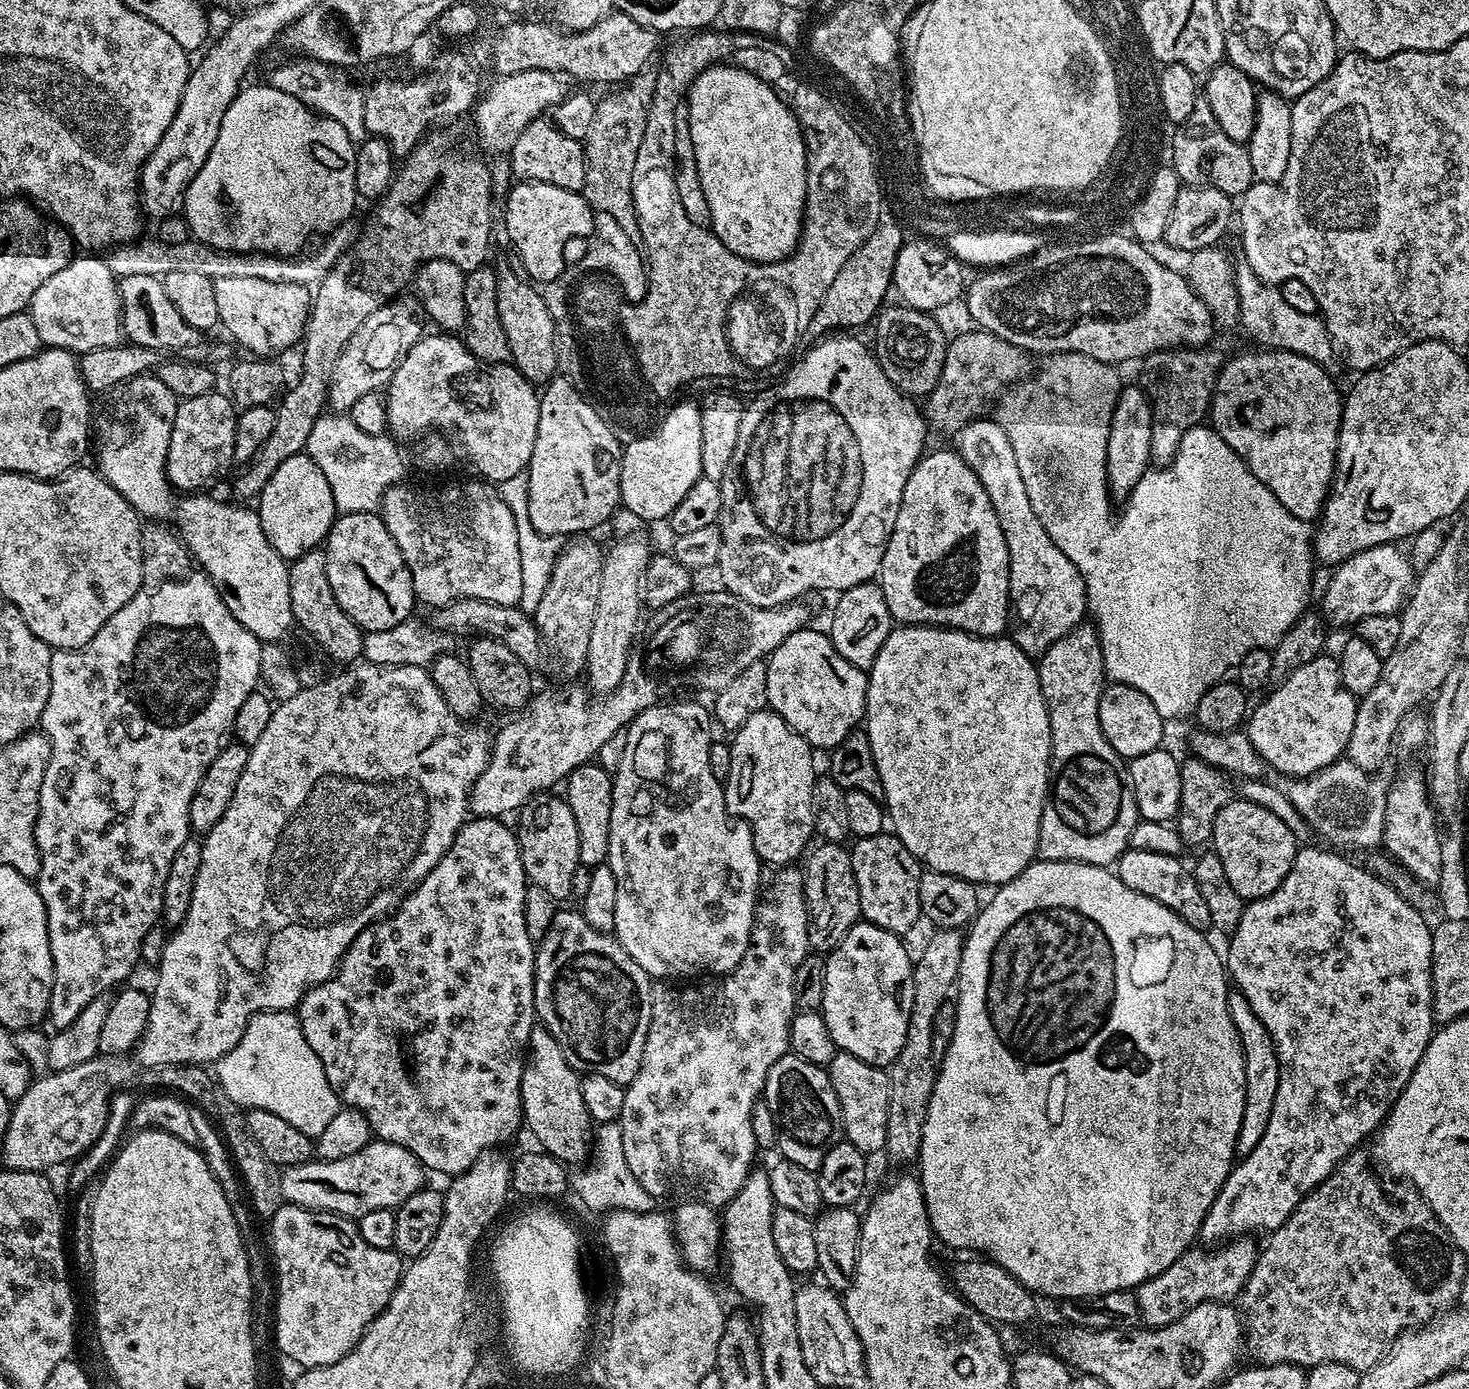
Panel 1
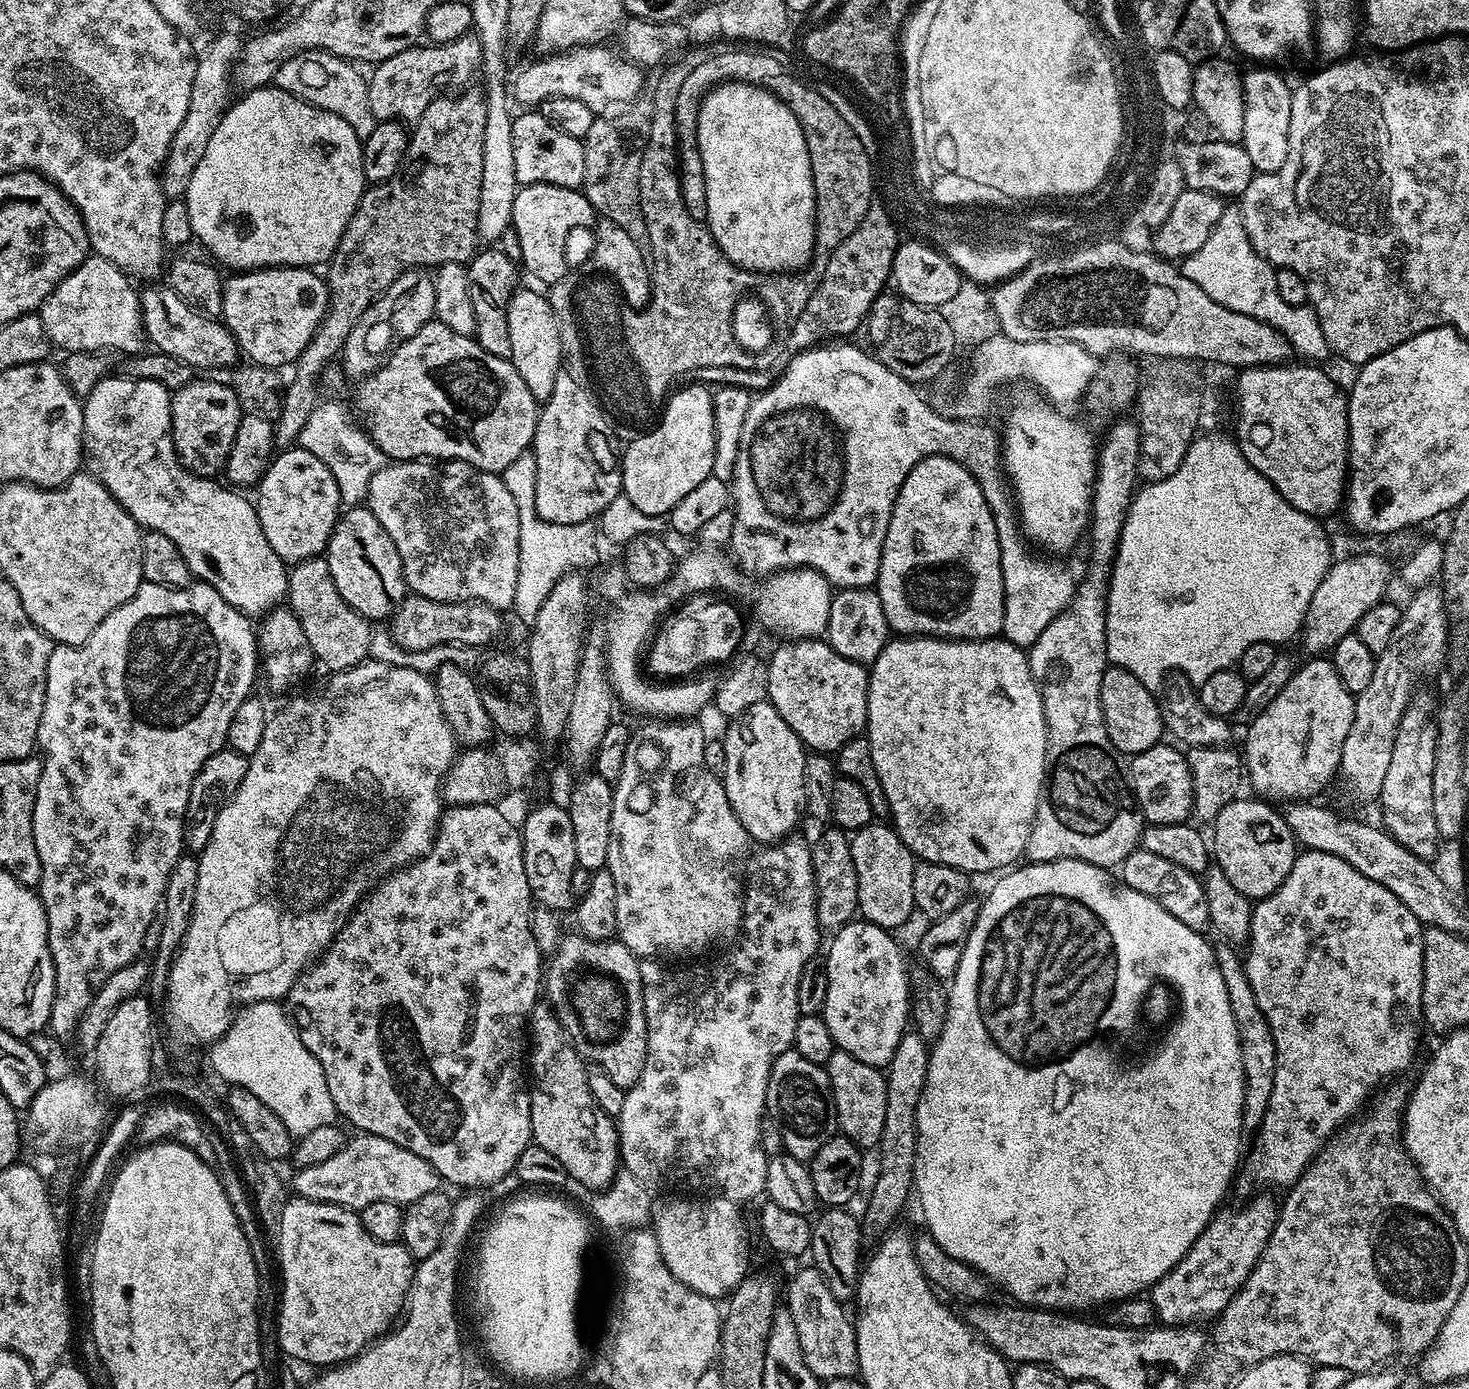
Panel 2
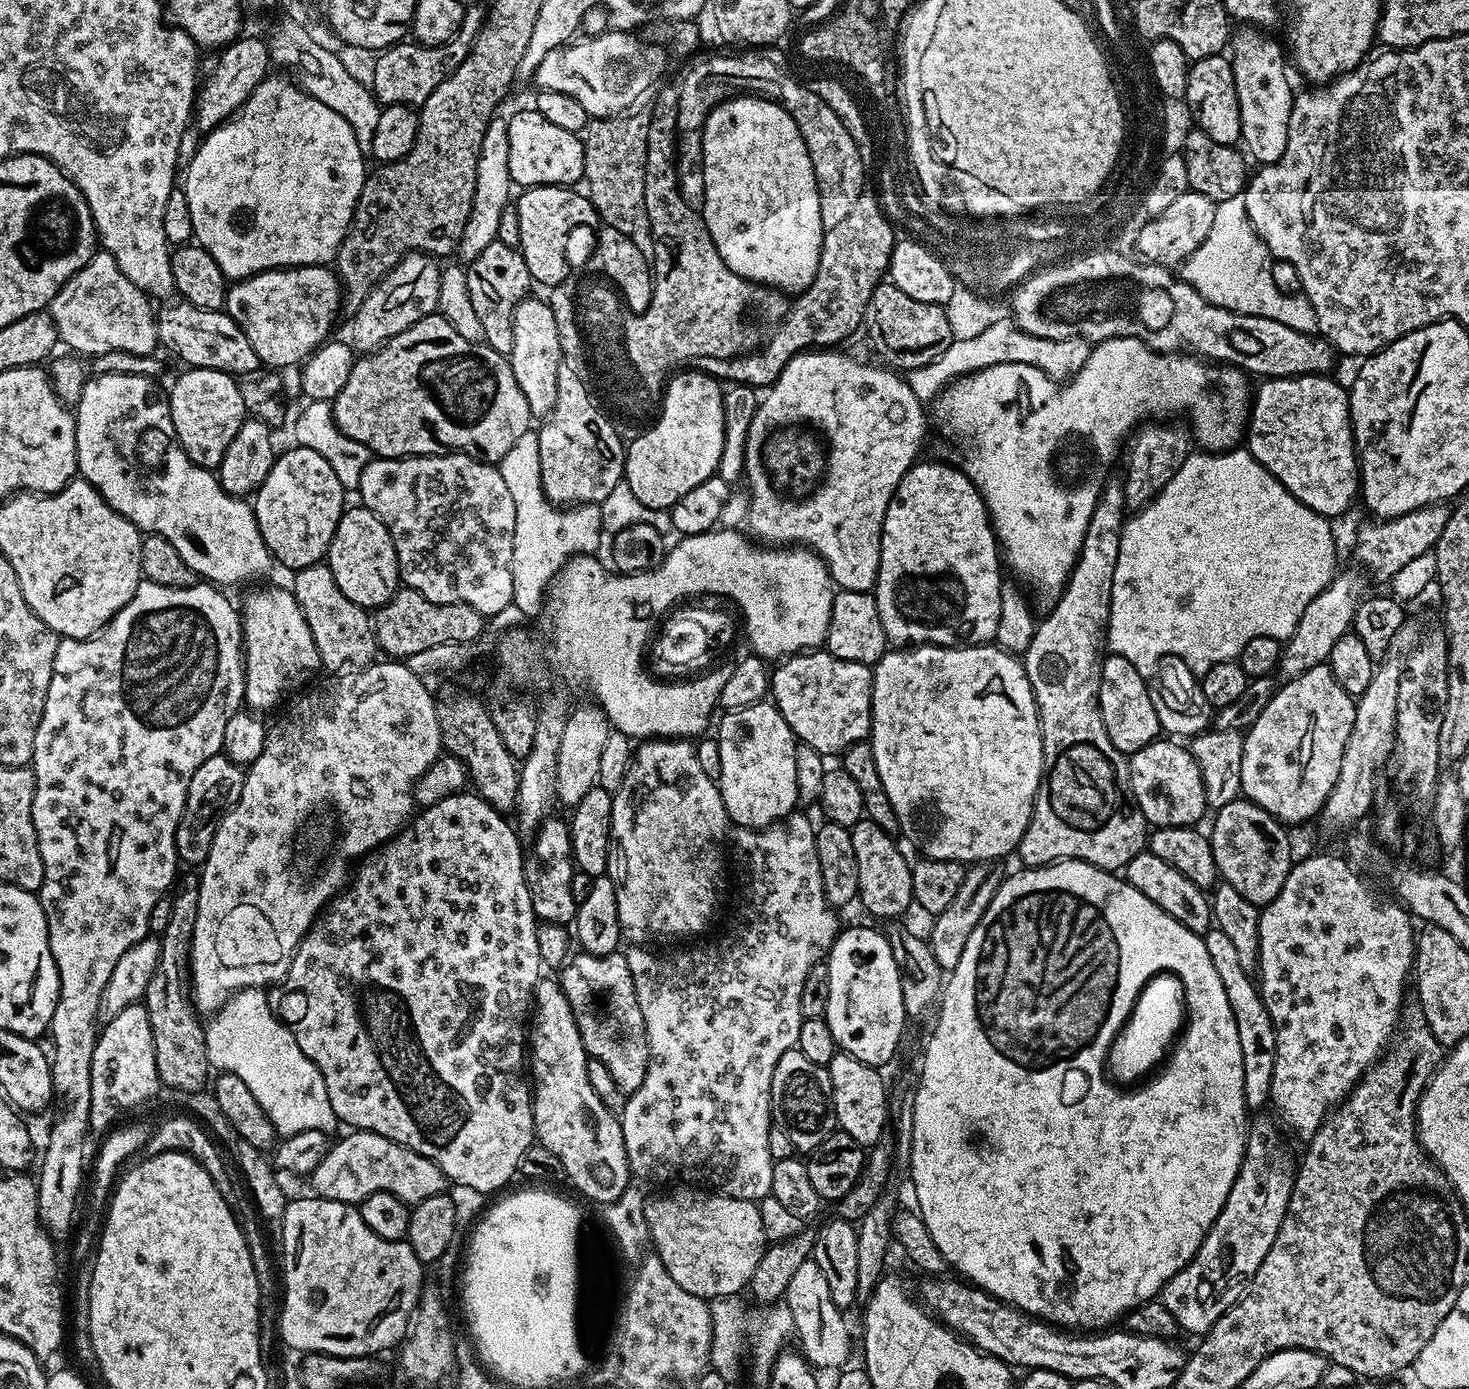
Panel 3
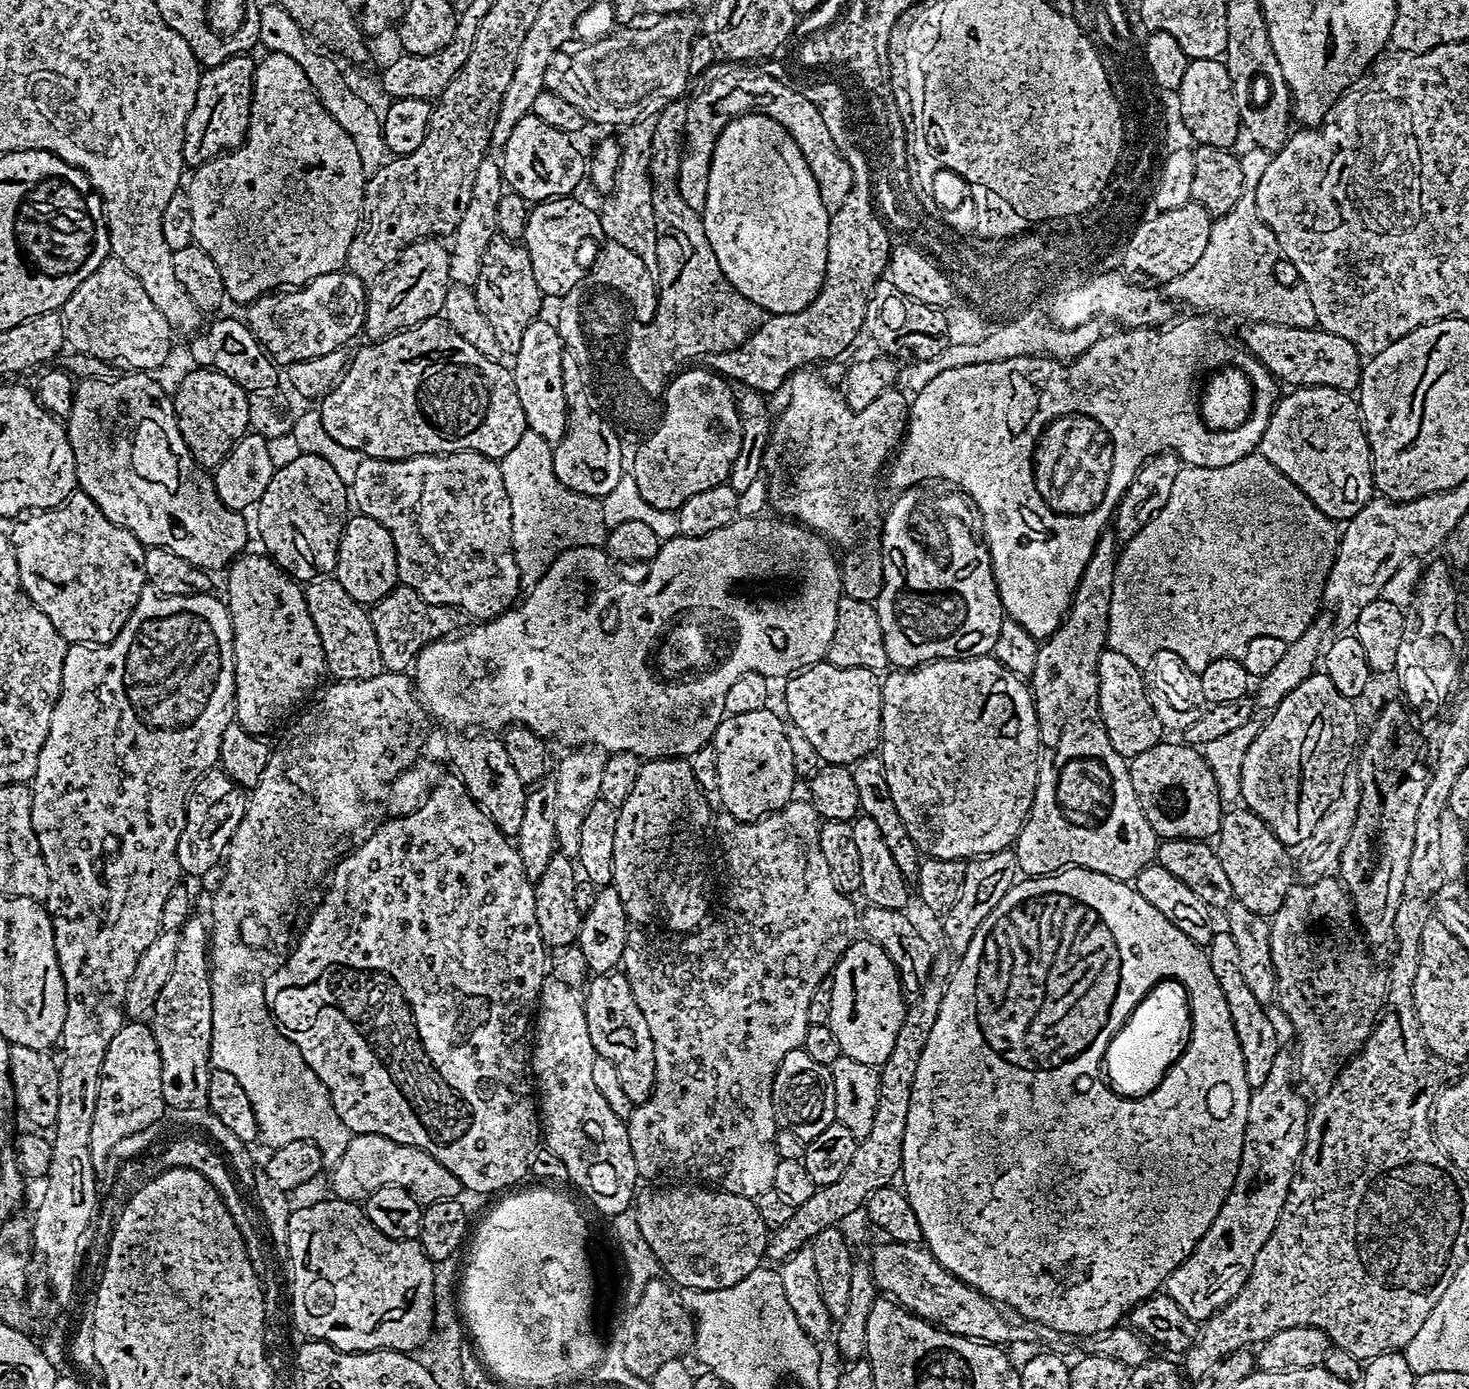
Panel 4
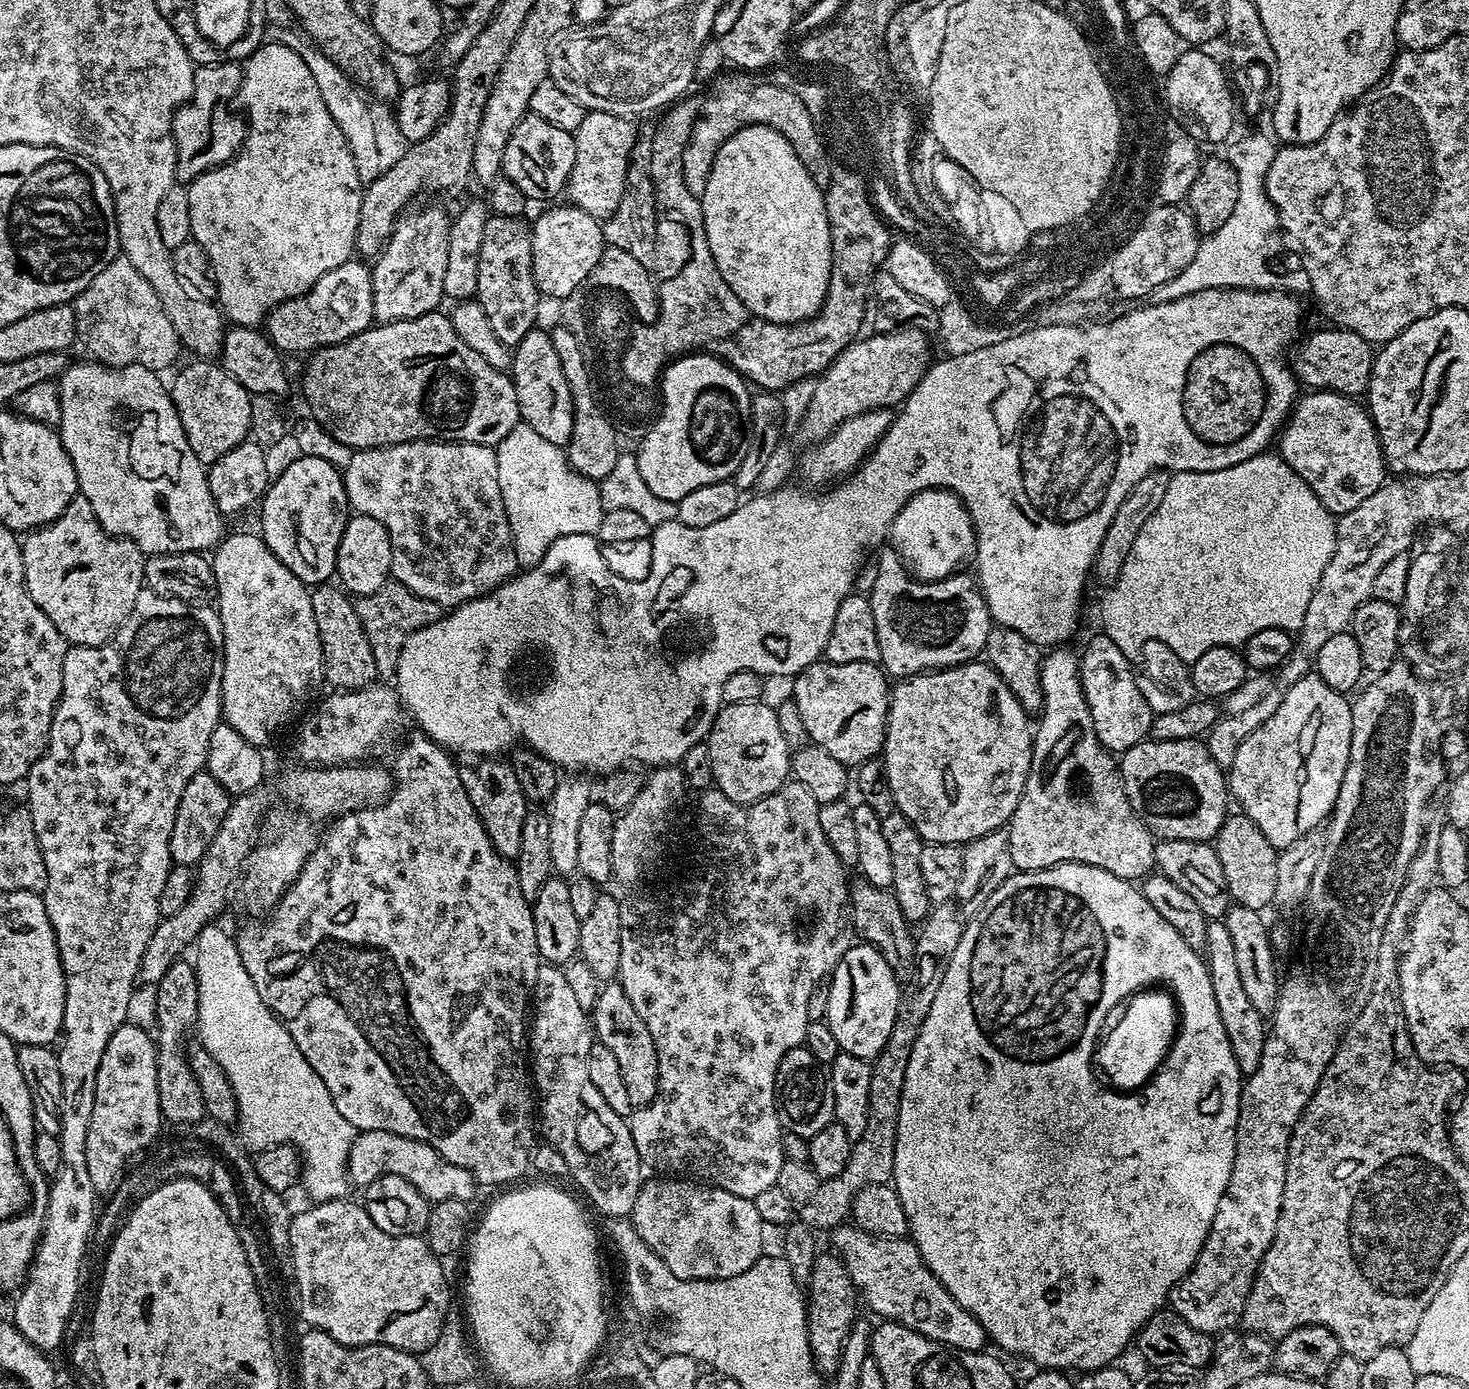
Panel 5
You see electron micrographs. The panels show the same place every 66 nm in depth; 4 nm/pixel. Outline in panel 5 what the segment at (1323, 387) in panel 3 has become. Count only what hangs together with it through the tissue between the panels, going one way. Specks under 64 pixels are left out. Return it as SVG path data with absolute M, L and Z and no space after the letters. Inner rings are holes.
M1312 390L1297 399L1279 437L1278 455L1339 518L1354 510L1386 482L1386 465L1376 427L1363 403L1351 396Z

